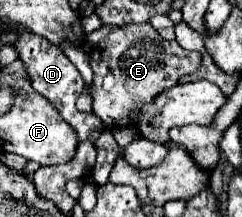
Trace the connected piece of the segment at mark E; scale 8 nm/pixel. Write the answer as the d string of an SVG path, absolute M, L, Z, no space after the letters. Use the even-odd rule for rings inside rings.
M144 22L114 28L104 36L90 52L90 66L94 72L92 112L106 128L122 128L134 126L140 108L152 102L156 94L176 86L182 76L196 72L200 68L200 54L180 48L174 40L164 40L148 22Z

